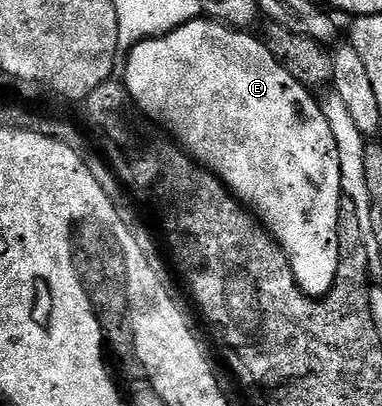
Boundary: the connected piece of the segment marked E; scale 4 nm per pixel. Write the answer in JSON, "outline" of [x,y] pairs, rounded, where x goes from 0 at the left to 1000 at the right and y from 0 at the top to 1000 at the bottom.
{"outline":[[[521,42],[497,57],[471,62],[435,86],[382,96],[374,106],[353,111],[327,138],[327,145],[330,195],[325,192],[325,212],[351,244],[353,264],[395,303],[432,318],[458,345],[471,347],[474,360],[542,421],[571,433],[647,512],[662,515],[668,522],[688,520],[688,530],[681,530],[681,547],[715,579],[717,589],[736,603],[741,623],[759,638],[759,660],[775,682],[780,709],[798,727],[814,732],[861,729],[877,714],[895,655],[890,522],[901,483],[880,337],[869,337],[869,318],[859,308],[859,288],[848,288],[840,251],[812,236],[819,234],[814,217],[785,209],[785,200],[775,200],[775,190],[764,190],[764,180],[754,180],[754,170],[743,170],[743,160],[733,160],[733,150],[723,150],[723,140],[712,140],[712,131],[696,118],[696,108],[686,103],[683,94],[665,89],[662,96],[654,81],[641,74],[594,67],[589,57],[573,57],[547,42]]]}

